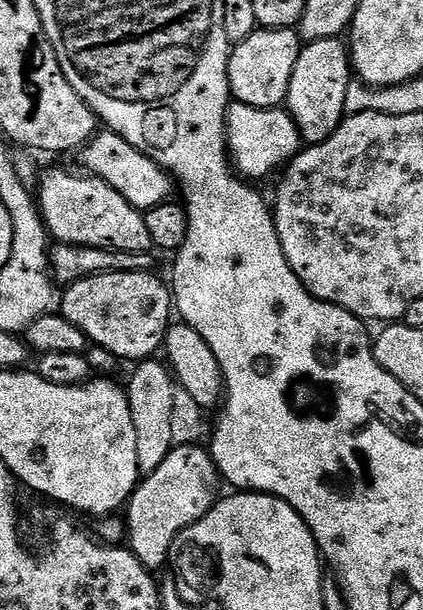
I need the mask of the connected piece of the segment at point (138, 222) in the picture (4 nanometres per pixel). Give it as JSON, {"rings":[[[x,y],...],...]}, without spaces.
{"rings":[[[52,170],[45,178],[38,182],[38,205],[40,214],[44,218],[44,225],[48,227],[49,235],[57,243],[66,246],[93,246],[103,250],[121,250],[135,254],[147,254],[153,249],[150,232],[146,228],[143,213],[130,205],[106,180],[93,178],[87,172],[75,174],[72,170]]]}

